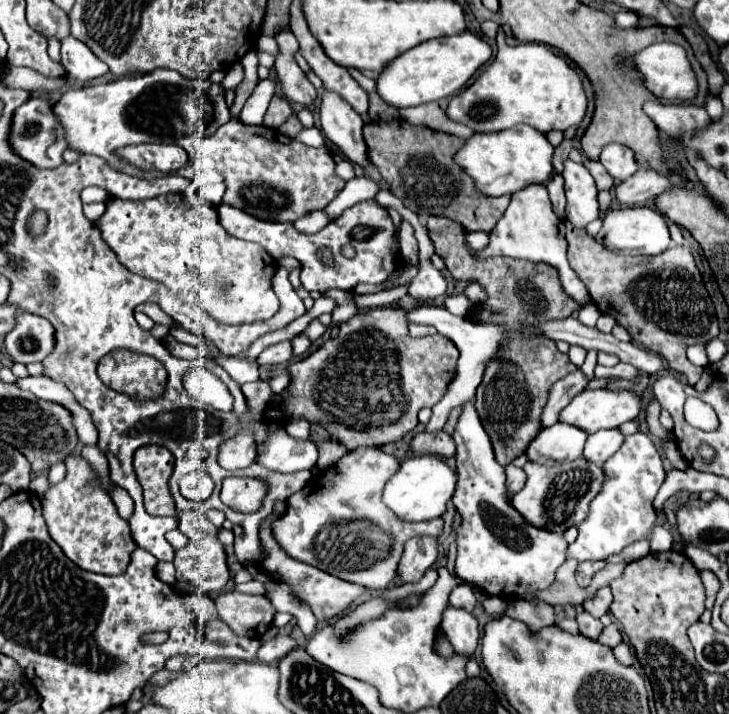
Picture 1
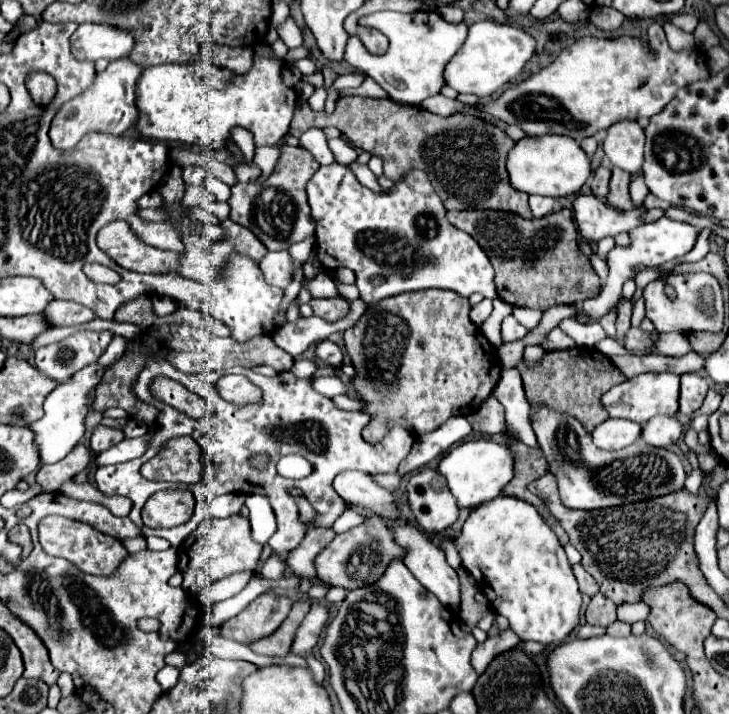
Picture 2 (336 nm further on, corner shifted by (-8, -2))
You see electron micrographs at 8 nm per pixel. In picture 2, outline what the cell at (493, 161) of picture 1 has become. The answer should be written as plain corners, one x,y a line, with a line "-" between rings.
557,134
527,136
519,140
515,148
509,152
507,170
509,170
513,188
527,192
527,194
559,198
559,196
579,194
579,190
591,176
591,158
569,136
557,136

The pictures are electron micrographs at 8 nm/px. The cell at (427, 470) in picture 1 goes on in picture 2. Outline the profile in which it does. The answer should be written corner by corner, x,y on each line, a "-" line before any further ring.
485,438
467,440
453,446
451,452
441,458
435,470
445,476
447,486
457,498
459,508
471,508
471,506
489,502
501,494
505,484
515,476
515,456
507,444
497,444

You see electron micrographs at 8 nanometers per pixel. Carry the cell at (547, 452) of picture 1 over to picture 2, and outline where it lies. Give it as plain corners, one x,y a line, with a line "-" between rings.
609,418
593,430
593,440
603,450
619,450
637,442
641,428
643,424
635,424
633,420

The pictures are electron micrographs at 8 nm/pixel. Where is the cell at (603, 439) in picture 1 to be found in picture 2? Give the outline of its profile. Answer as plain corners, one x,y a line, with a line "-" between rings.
655,416
651,418
641,432
641,440
649,446
667,448
675,444
685,432
685,426
675,416

